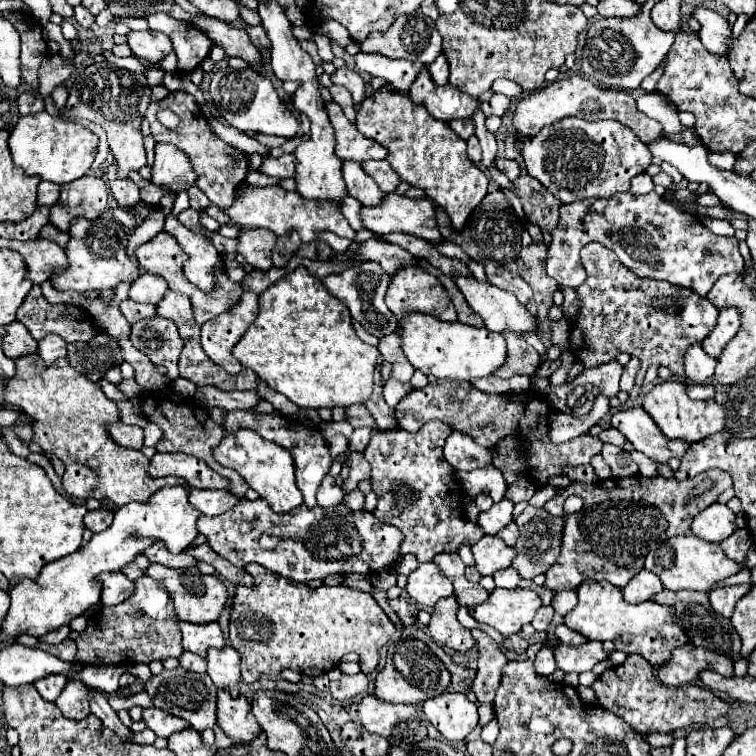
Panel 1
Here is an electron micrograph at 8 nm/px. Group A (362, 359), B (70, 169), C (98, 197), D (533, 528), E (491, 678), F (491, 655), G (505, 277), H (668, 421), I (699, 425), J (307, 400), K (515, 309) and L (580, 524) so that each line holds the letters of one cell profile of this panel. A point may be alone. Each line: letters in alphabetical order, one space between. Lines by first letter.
A J
B
C
D
E F
G
H I
K
L

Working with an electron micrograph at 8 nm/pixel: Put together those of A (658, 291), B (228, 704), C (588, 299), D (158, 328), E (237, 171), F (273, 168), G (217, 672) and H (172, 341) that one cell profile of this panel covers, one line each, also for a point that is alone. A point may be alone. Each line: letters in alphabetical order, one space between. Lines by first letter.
A C
B
D H
E
F
G

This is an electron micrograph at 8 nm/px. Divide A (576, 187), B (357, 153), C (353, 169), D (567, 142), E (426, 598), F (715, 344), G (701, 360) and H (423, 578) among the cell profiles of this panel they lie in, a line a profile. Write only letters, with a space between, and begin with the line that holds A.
A D
B
C
E H
F
G

